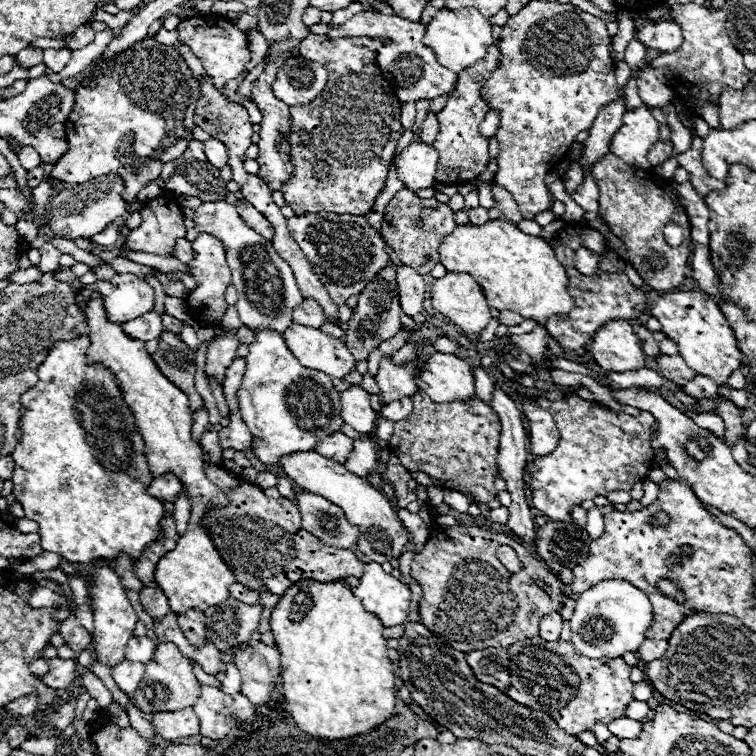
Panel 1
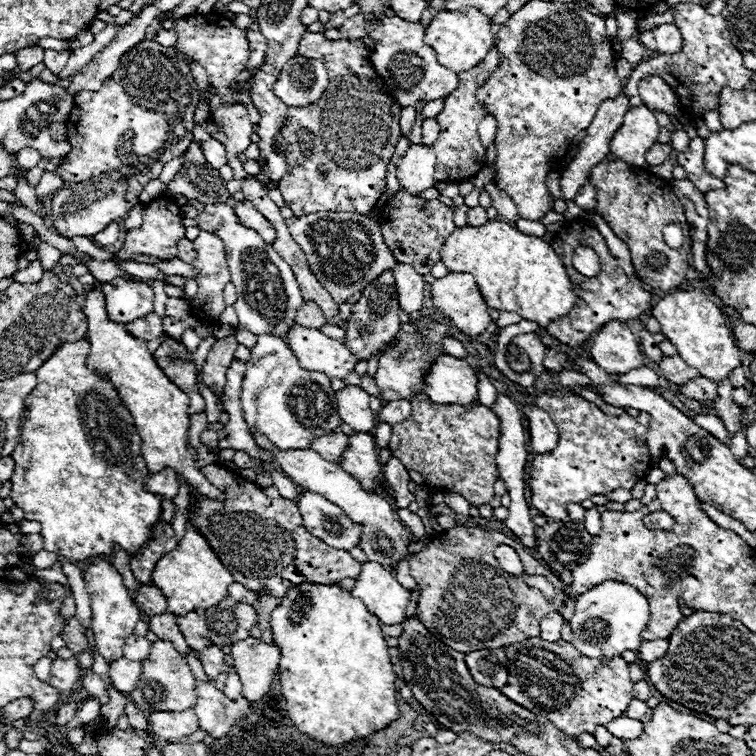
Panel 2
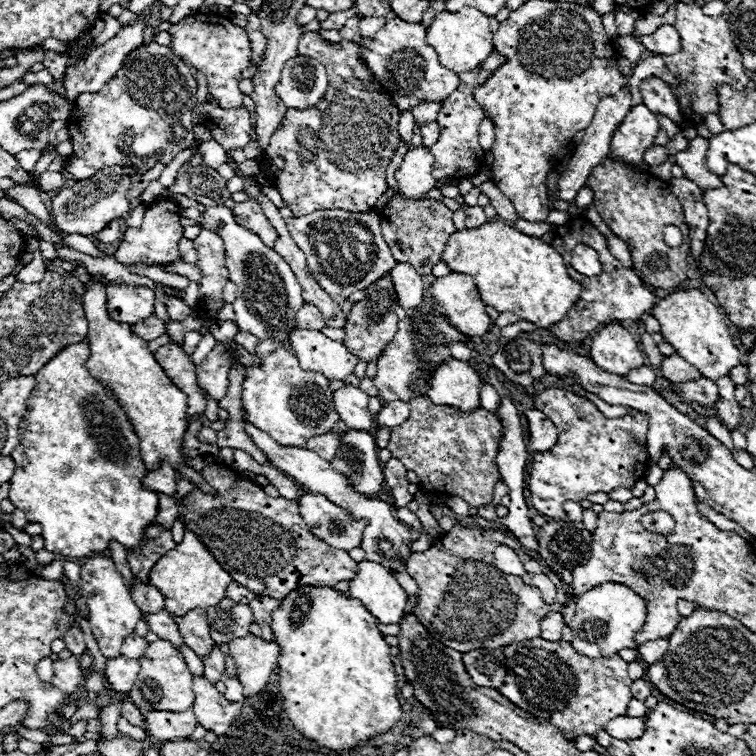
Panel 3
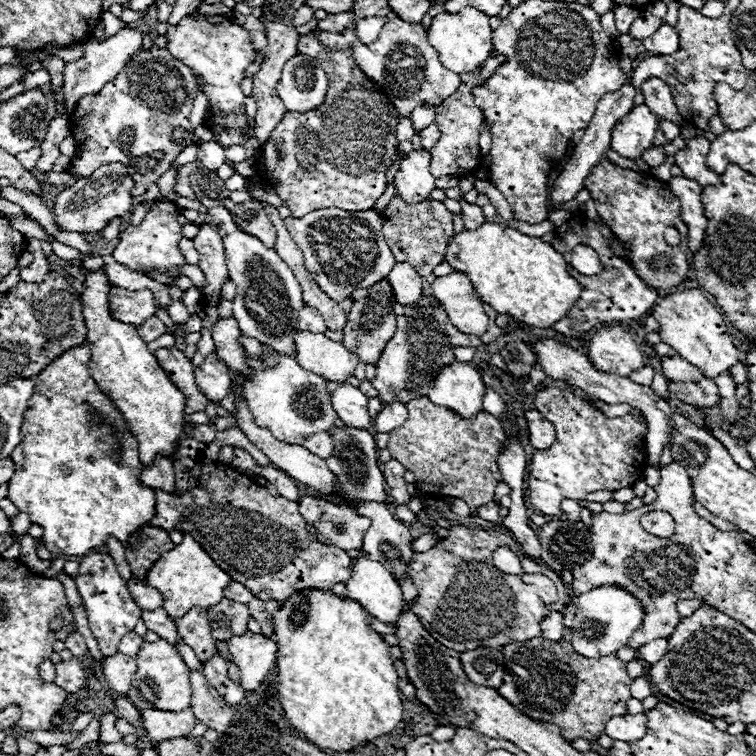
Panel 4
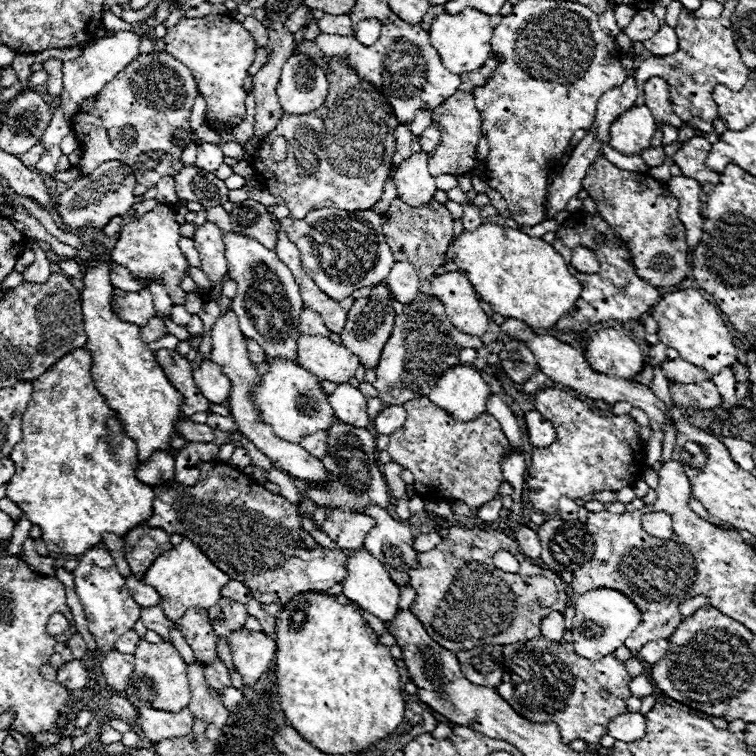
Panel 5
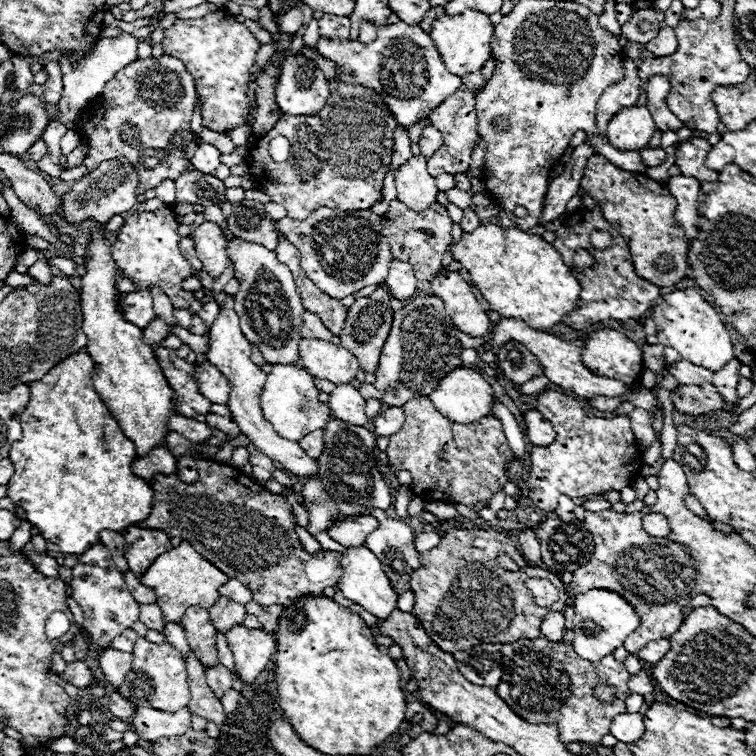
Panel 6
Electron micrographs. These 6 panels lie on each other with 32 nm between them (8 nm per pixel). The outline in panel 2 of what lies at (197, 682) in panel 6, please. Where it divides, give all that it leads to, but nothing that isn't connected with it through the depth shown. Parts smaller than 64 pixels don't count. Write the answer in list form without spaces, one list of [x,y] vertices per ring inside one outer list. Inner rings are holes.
[[[198,680],[196,690],[198,690],[198,700],[192,710],[198,716],[200,728],[212,734],[214,738],[226,736],[228,730],[236,724],[236,720],[240,720],[250,708],[250,702],[244,696],[238,700],[230,700],[210,682]]]

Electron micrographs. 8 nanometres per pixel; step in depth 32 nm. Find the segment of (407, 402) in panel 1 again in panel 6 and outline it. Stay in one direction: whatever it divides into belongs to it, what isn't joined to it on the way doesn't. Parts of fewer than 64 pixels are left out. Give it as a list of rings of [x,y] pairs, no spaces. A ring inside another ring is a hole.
[[[390,406],[384,412],[380,412],[374,420],[374,432],[376,436],[392,436],[394,432],[398,432],[404,424],[404,412],[398,406]]]

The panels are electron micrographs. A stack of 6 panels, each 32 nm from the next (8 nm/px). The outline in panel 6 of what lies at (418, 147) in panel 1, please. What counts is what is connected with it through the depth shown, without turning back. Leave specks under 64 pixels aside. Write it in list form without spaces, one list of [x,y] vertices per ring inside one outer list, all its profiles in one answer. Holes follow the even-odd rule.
[[[422,154],[412,156],[398,172],[396,172],[396,188],[398,200],[414,212],[422,212],[436,202],[438,188],[436,178],[426,170],[426,158]]]

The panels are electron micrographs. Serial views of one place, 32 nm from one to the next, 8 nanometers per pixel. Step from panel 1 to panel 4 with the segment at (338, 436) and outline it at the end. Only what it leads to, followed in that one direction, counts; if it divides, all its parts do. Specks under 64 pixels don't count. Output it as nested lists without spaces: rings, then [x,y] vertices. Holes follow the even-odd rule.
[[[318,432],[318,434],[314,434],[314,436],[308,436],[308,440],[304,440],[302,446],[304,446],[306,450],[314,452],[314,454],[320,456],[320,458],[332,456],[332,448],[334,448],[334,446],[332,446],[332,438],[330,438],[328,432]]]

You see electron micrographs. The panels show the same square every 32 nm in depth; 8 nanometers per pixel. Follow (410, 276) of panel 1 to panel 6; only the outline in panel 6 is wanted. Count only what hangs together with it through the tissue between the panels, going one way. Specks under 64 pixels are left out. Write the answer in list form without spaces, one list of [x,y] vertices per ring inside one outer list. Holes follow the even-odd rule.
[[[392,258],[390,270],[388,270],[388,276],[384,282],[398,300],[408,300],[416,294],[416,282],[418,280],[414,276],[414,270],[410,264],[404,264],[402,260]]]

